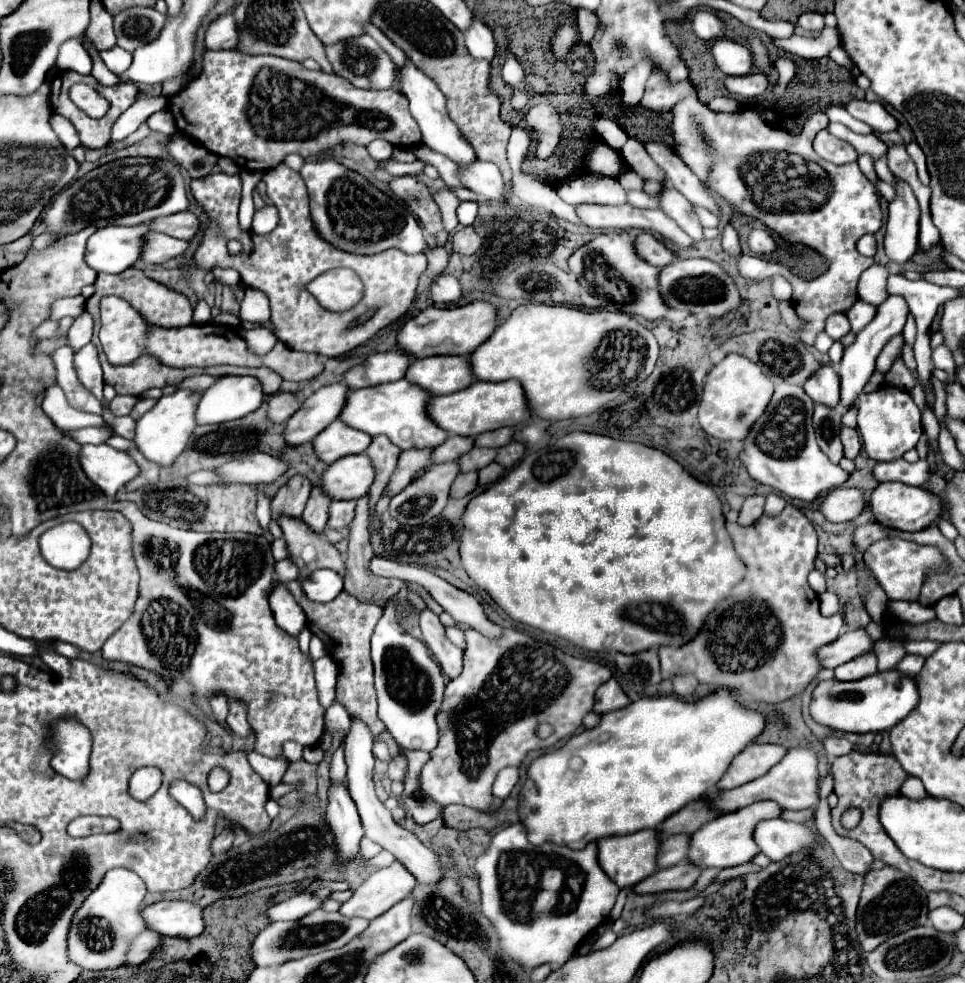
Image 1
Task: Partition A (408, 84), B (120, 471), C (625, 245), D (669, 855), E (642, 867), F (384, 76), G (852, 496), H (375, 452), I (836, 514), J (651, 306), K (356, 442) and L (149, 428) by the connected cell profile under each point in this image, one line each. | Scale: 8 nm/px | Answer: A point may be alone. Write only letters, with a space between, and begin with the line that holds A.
A
B
C J
D
E
F
G I
H
K
L

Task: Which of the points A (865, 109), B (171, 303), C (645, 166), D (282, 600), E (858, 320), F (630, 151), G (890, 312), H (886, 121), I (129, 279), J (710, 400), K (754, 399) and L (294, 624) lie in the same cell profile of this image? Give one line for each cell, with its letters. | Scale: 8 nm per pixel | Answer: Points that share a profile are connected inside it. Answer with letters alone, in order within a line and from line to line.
A H
B I
C F
D L
E
G
J K

